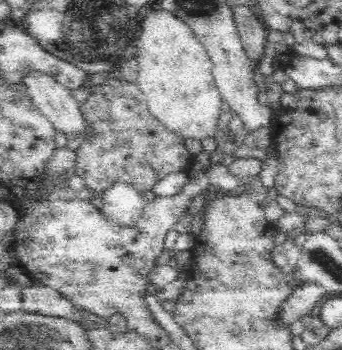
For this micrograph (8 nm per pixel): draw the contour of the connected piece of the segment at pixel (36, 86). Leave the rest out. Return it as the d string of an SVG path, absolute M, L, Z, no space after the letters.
M29 70L20 82L24 86L25 94L56 130L64 132L67 137L73 134L84 134L83 113L79 112L80 103L71 95L71 89L59 84L53 76L41 70Z

